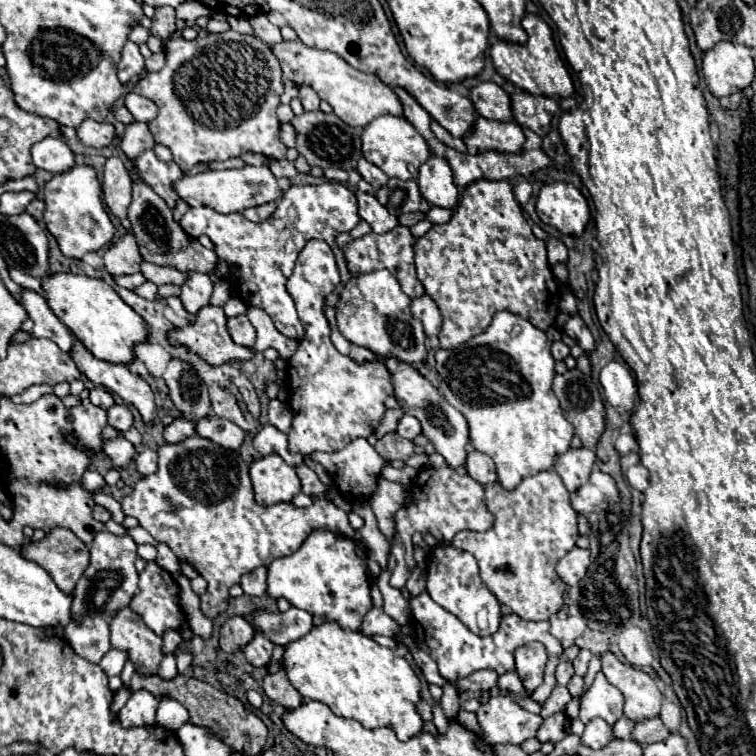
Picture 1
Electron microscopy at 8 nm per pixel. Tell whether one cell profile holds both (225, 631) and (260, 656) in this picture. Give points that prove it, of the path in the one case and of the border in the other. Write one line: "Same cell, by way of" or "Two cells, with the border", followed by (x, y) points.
Two cells, with the border (243, 651), (243, 649), (246, 647), (246, 644), (249, 644), (250, 640), (254, 638), (256, 630)

